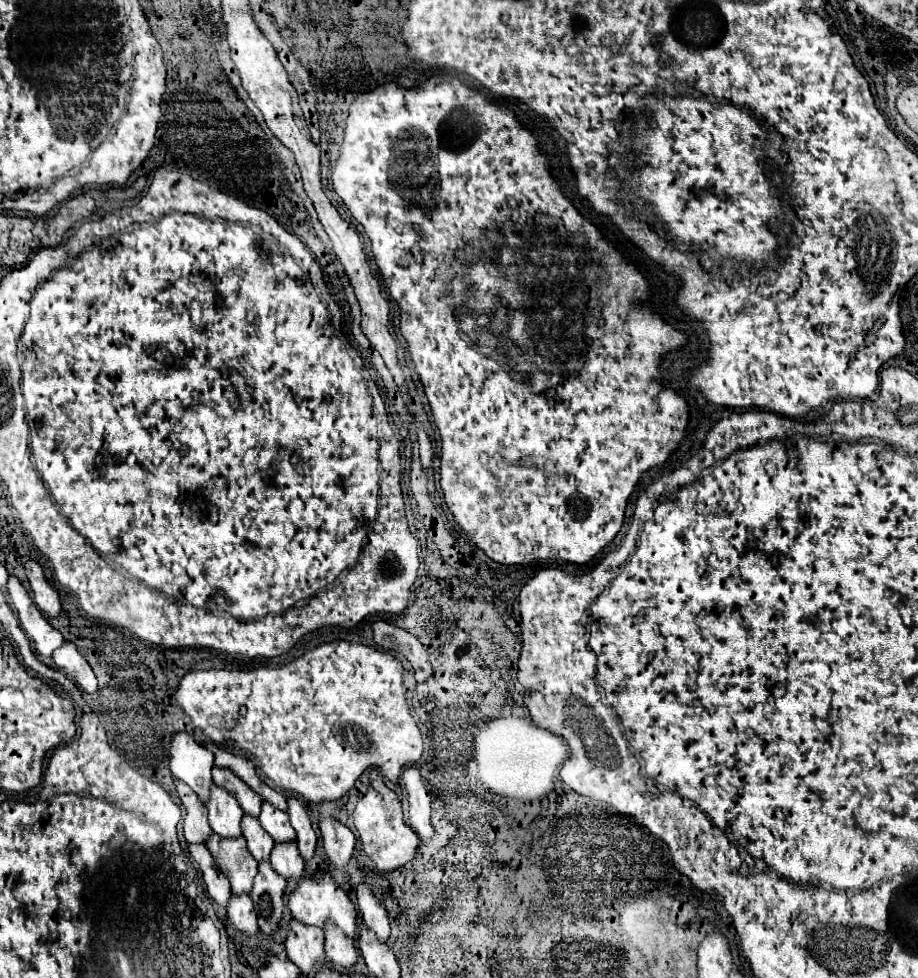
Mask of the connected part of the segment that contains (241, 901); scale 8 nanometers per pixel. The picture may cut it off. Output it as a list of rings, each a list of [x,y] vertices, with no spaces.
[[[232,895],[232,901],[228,905],[228,919],[240,933],[248,937],[256,937],[260,933],[250,895]]]

